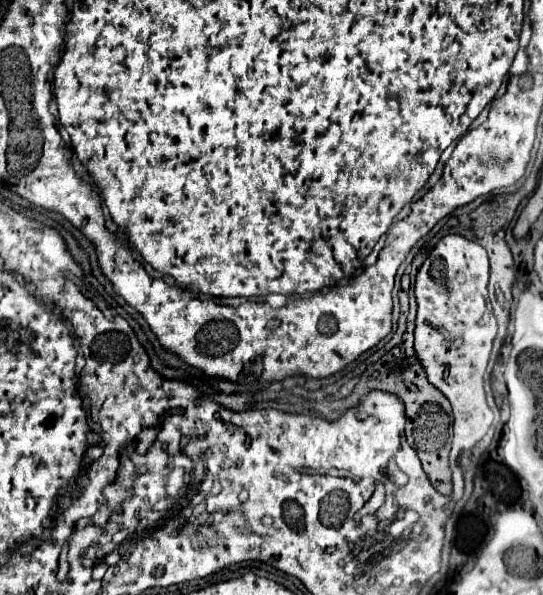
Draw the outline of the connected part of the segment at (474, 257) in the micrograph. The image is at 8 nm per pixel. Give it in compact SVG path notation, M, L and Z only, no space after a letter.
M445 235L427 255L415 281L417 327L414 331L414 349L421 359L421 365L427 371L429 383L433 383L451 401L453 433L471 433L471 427L473 433L487 433L493 421L493 411L489 409L483 391L483 373L489 361L493 339L497 335L497 321L487 303L489 301L487 279L489 279L487 251L477 241L467 239L463 235Z

